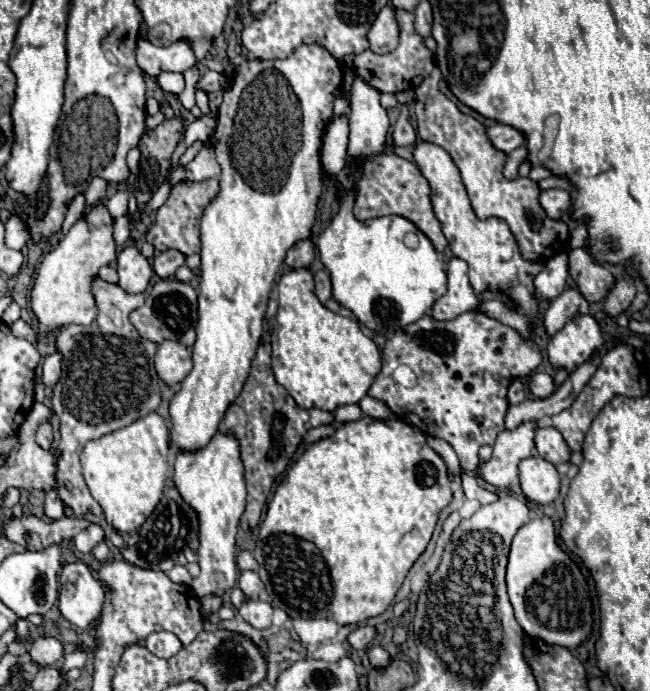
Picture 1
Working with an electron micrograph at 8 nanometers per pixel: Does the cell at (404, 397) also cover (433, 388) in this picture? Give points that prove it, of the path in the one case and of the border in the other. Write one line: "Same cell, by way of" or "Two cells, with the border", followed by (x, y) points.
Same cell, by way of (410, 397)

